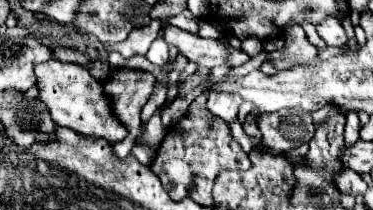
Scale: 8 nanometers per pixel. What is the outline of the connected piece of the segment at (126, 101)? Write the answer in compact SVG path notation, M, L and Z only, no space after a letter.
M114 68L114 74L110 74L110 78L104 84L106 94L112 98L114 114L130 130L130 134L122 142L114 144L114 154L118 158L128 156L134 146L142 124L140 110L148 102L154 84L156 76L152 72L132 68Z

